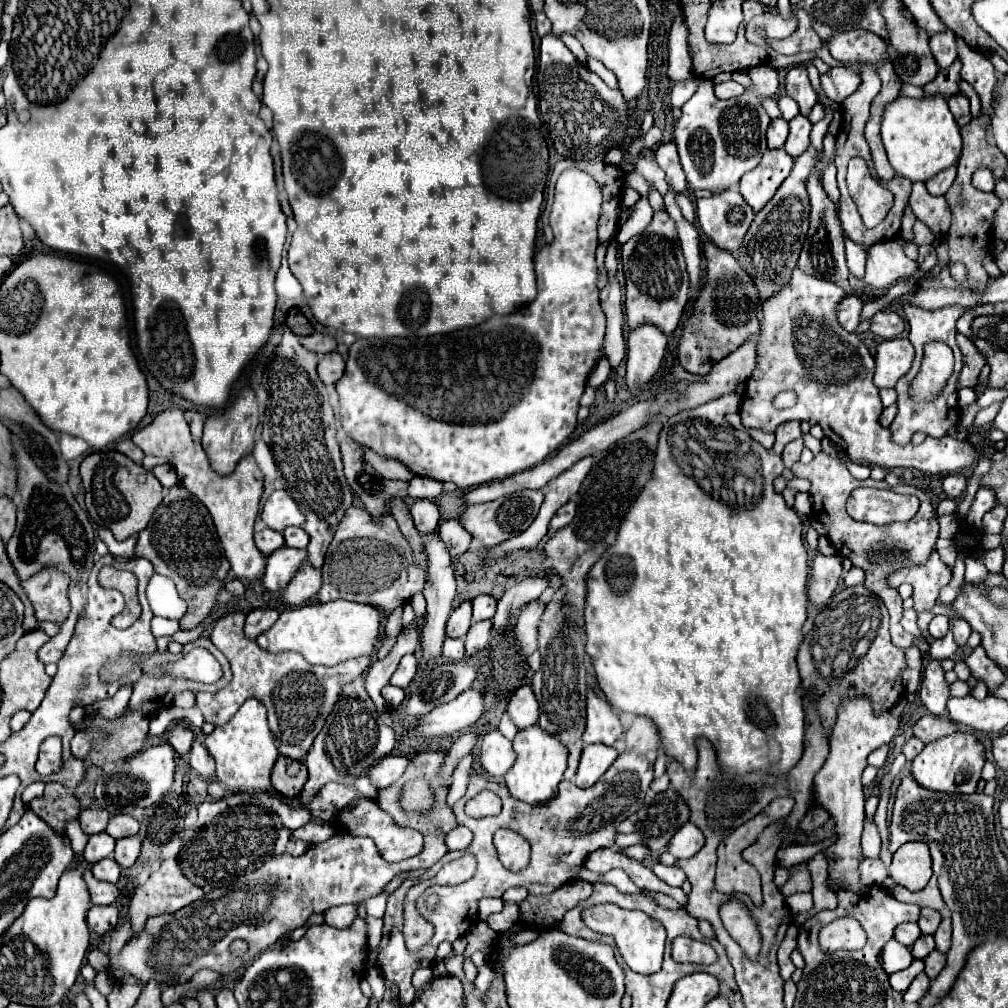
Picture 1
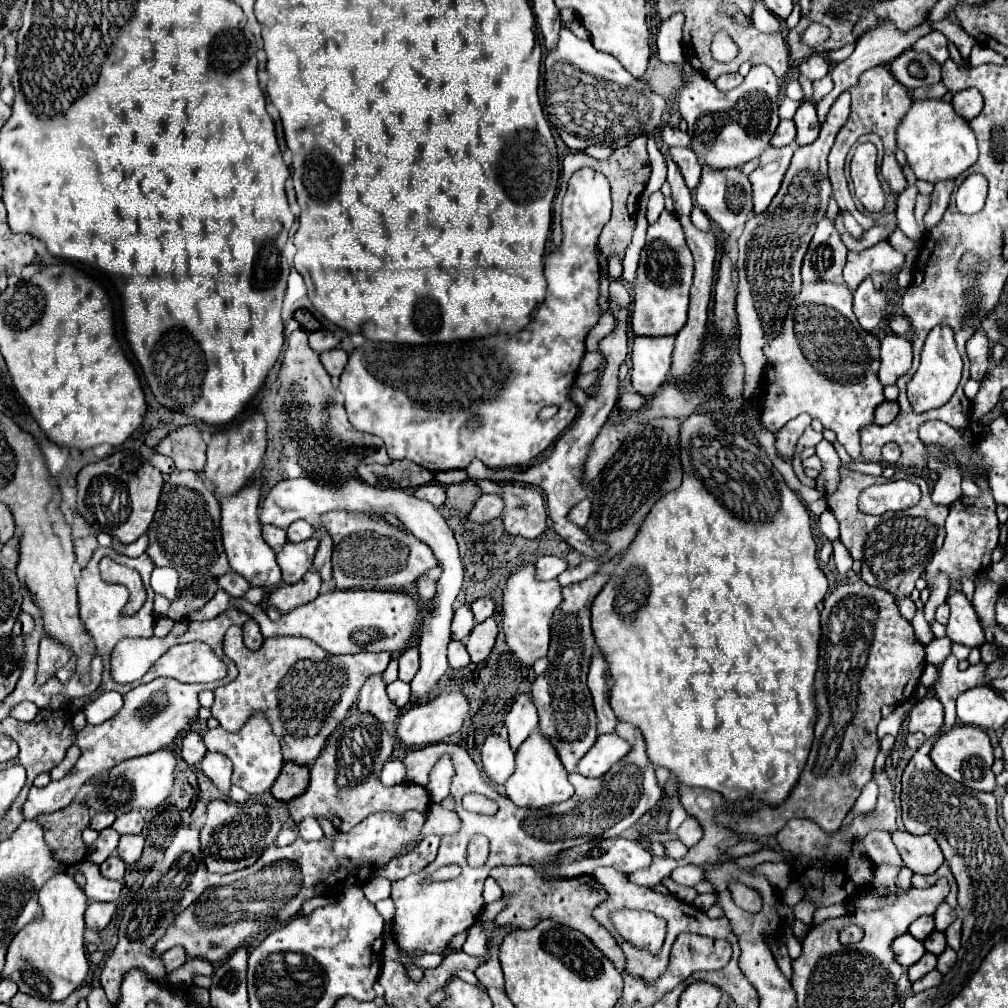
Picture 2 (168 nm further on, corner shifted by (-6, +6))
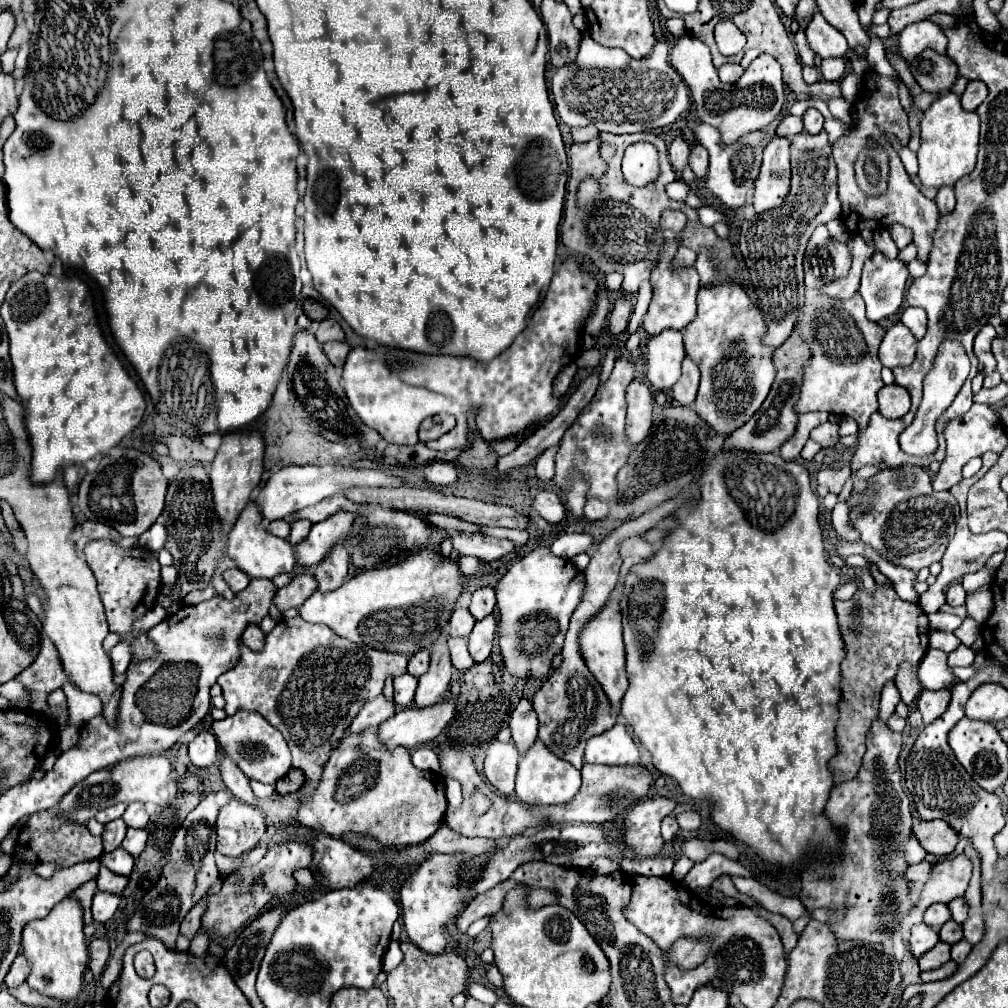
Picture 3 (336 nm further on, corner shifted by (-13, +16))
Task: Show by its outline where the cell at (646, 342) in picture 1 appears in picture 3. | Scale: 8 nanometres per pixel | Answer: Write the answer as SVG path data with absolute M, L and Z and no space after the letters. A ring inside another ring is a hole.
M664 330L648 342L646 378L656 390L670 390L678 378L684 360L684 342L680 330Z

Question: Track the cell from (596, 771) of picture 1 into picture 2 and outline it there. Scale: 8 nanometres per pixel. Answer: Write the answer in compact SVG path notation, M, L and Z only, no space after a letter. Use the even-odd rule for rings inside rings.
M603 734L593 744L593 750L589 750L585 758L581 758L577 770L587 778L599 778L629 750L631 746L617 734Z

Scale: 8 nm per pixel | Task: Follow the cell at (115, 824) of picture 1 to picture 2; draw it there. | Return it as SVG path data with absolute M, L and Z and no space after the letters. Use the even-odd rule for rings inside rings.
M139 810L125 812L117 816L117 820L113 822L113 830L117 830L119 834L139 834L141 828L143 828L143 816L139 814Z

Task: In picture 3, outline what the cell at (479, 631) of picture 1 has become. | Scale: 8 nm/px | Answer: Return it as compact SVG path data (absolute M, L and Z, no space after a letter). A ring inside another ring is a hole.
M492 614L474 624L474 630L468 636L468 652L474 658L474 662L484 662L488 658L494 634L496 634L496 618Z

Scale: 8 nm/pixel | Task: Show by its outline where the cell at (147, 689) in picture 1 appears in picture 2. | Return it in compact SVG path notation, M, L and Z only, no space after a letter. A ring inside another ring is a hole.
M227 610L223 614L219 614L213 620L203 620L203 622L191 622L189 630L183 636L173 636L167 634L165 638L133 638L137 640L135 650L137 652L167 652L171 646L194 642L196 640L205 642L213 648L217 656L229 666L229 674L215 682L206 684L181 684L175 682L173 678L155 678L149 684L141 684L137 688L133 688L131 692L125 694L125 706L121 708L121 712L117 716L113 716L111 720L99 724L99 726L85 726L79 734L77 734L77 746L81 748L81 758L77 760L75 768L69 772L69 776L47 784L45 788L31 788L29 790L29 798L23 806L23 814L27 820L35 818L41 812L55 812L65 808L73 798L75 792L79 790L79 786L83 786L89 778L97 776L101 770L109 770L115 764L127 760L127 758L135 758L135 756L143 756L143 754L151 754L155 750L167 748L173 744L173 740L177 738L179 732L187 732L191 722L197 718L197 710L199 710L199 700L197 694L201 690L215 690L217 687L229 684L237 678L237 666L235 662L230 660L223 652L223 634L225 628L229 628L231 624L243 624L245 620L249 620L249 616L241 610Z

